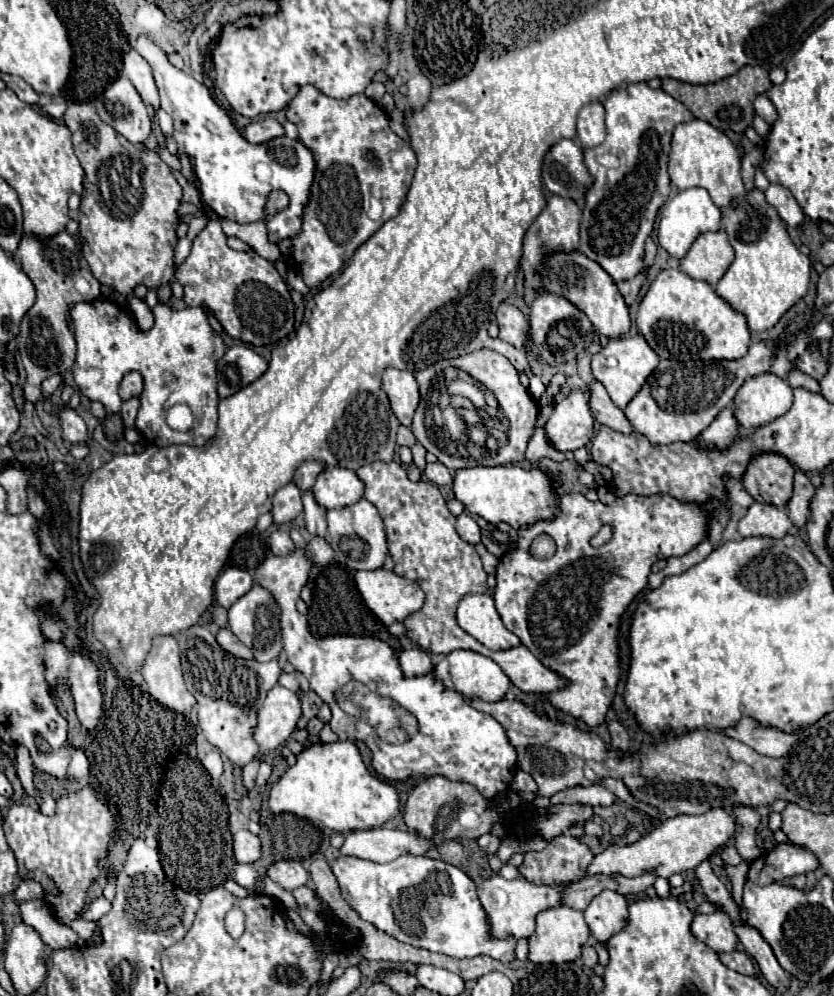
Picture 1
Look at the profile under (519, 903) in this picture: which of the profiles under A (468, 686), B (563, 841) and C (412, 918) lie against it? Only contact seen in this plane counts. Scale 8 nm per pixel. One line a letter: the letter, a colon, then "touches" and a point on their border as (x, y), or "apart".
A: apart
B: touches (541, 883)
C: touches (489, 919)

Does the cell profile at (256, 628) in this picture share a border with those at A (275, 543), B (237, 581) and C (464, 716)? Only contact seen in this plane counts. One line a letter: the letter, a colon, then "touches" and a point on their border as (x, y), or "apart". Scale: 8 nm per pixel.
A: apart
B: touches (241, 596)
C: touches (280, 611)

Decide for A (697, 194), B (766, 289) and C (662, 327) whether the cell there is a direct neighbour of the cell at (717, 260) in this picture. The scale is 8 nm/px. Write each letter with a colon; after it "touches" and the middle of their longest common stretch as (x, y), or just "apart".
A: touches (695, 239)
B: touches (733, 255)
C: touches (693, 278)

